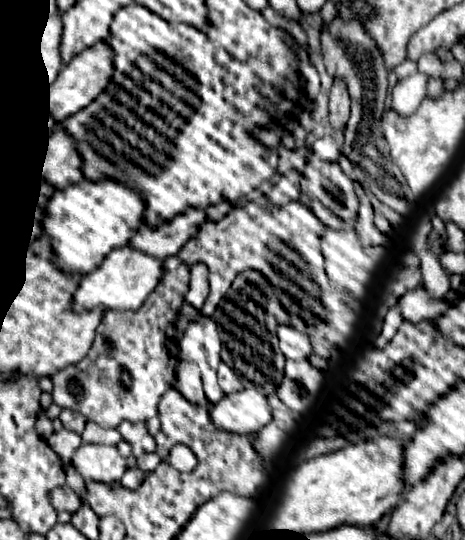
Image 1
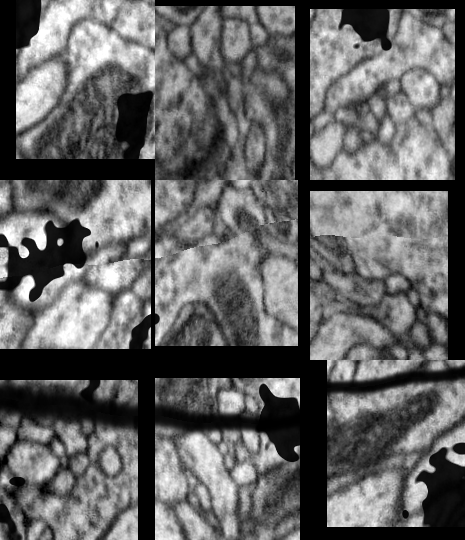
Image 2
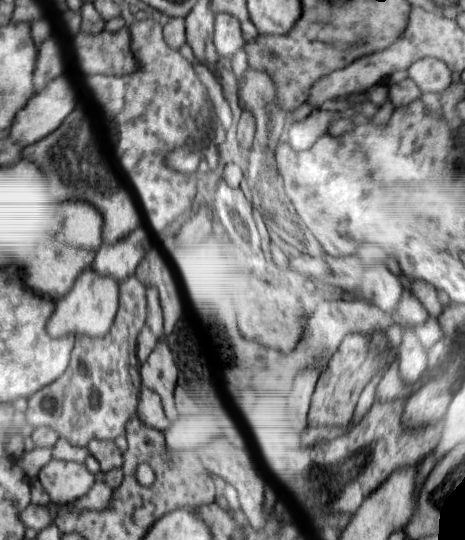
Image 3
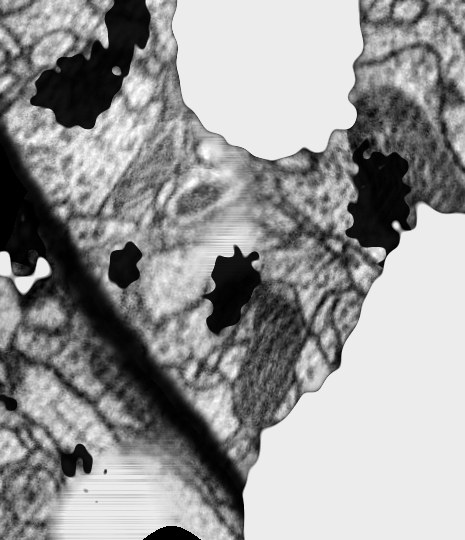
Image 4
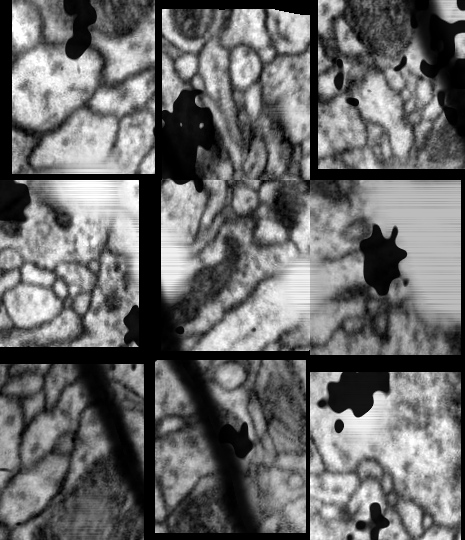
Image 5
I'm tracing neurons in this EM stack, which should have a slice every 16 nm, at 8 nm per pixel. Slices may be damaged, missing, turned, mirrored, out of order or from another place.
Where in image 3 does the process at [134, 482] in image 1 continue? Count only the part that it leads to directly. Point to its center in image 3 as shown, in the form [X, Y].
[101, 496]

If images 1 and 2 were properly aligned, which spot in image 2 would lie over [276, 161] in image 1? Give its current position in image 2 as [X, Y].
[194, 192]

